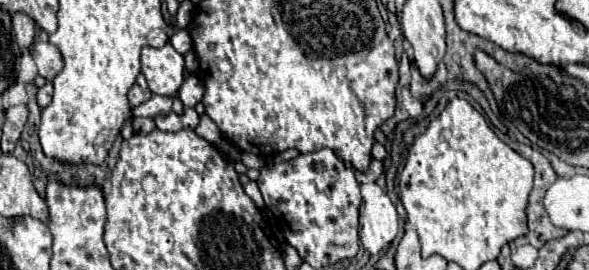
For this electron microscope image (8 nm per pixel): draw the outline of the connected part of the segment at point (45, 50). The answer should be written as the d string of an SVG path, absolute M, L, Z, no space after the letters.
M39 39L33 49L33 59L37 63L37 69L39 69L39 75L45 77L47 81L53 81L55 75L63 69L63 59L61 59L61 53L59 49L55 49L55 45L51 45L49 41L45 39Z

